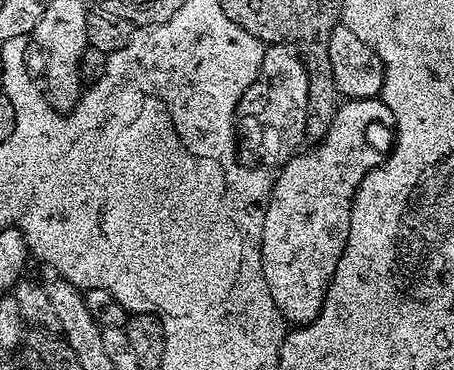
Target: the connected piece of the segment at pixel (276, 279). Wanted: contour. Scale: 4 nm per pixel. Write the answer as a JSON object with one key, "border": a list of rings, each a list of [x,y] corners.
{"border":[[[377,98],[349,100],[338,109],[331,128],[324,138],[316,143],[314,150],[298,152],[280,167],[273,185],[273,195],[263,216],[261,237],[261,263],[267,288],[271,288],[271,300],[279,308],[286,323],[298,327],[308,326],[321,314],[325,293],[333,280],[333,273],[343,256],[347,244],[353,197],[366,174],[378,165],[379,155],[368,144],[368,128],[371,123],[369,110],[379,106]]]}

